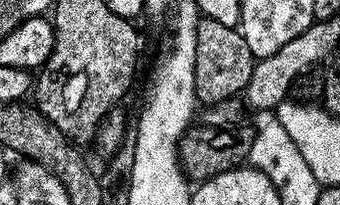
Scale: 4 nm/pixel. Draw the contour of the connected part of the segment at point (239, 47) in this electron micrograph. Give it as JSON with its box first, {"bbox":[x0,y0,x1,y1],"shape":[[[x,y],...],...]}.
{"bbox":[195,18,257,106],"shape":[[[206,18],[200,21],[195,24],[195,33],[197,33],[195,99],[203,106],[234,101],[234,96],[238,92],[240,95],[246,89],[257,60],[251,56],[238,27],[221,26],[221,22]]]}

